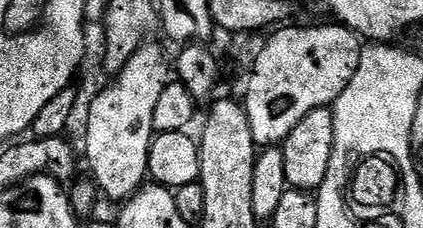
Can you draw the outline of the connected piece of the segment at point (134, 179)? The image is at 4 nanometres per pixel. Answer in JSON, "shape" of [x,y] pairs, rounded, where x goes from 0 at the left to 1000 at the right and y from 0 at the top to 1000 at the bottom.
{"shape":[[[340,189],[296,276],[296,294],[270,342],[255,355],[253,377],[227,417],[206,478],[206,724],[215,737],[222,807],[232,842],[258,877],[288,890],[303,882],[326,829],[338,825],[350,789],[352,763],[348,719],[352,715],[352,662],[357,658],[357,605],[366,596],[362,557],[362,487],[371,487],[371,434],[381,434],[381,399],[400,368],[395,303],[400,320],[400,250],[385,237],[376,197]]]}

